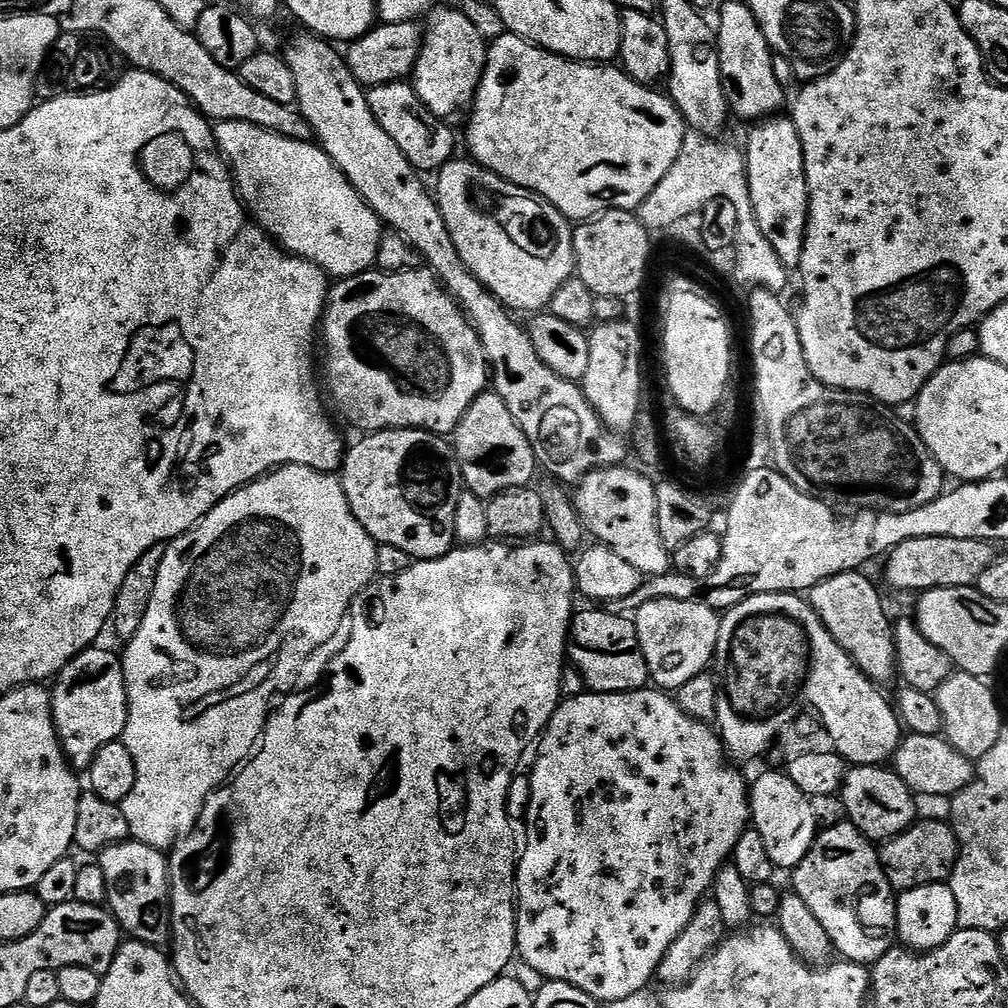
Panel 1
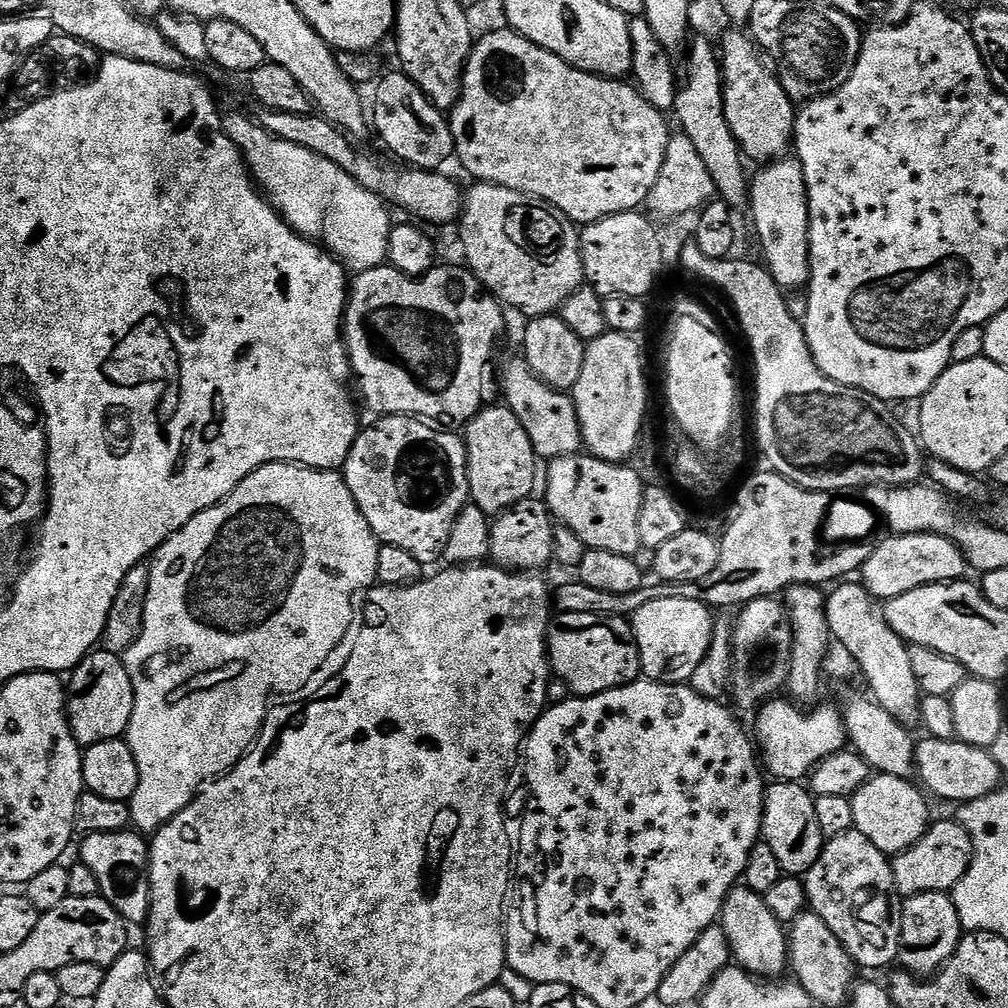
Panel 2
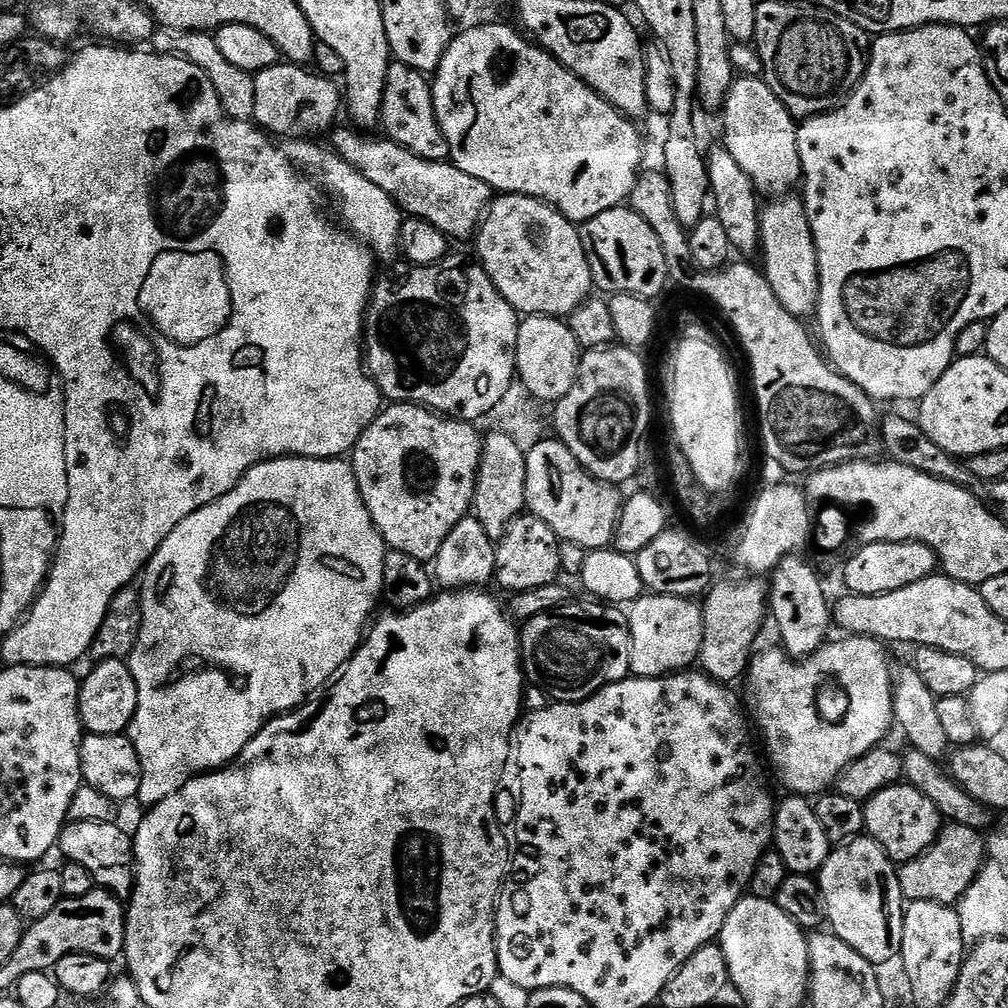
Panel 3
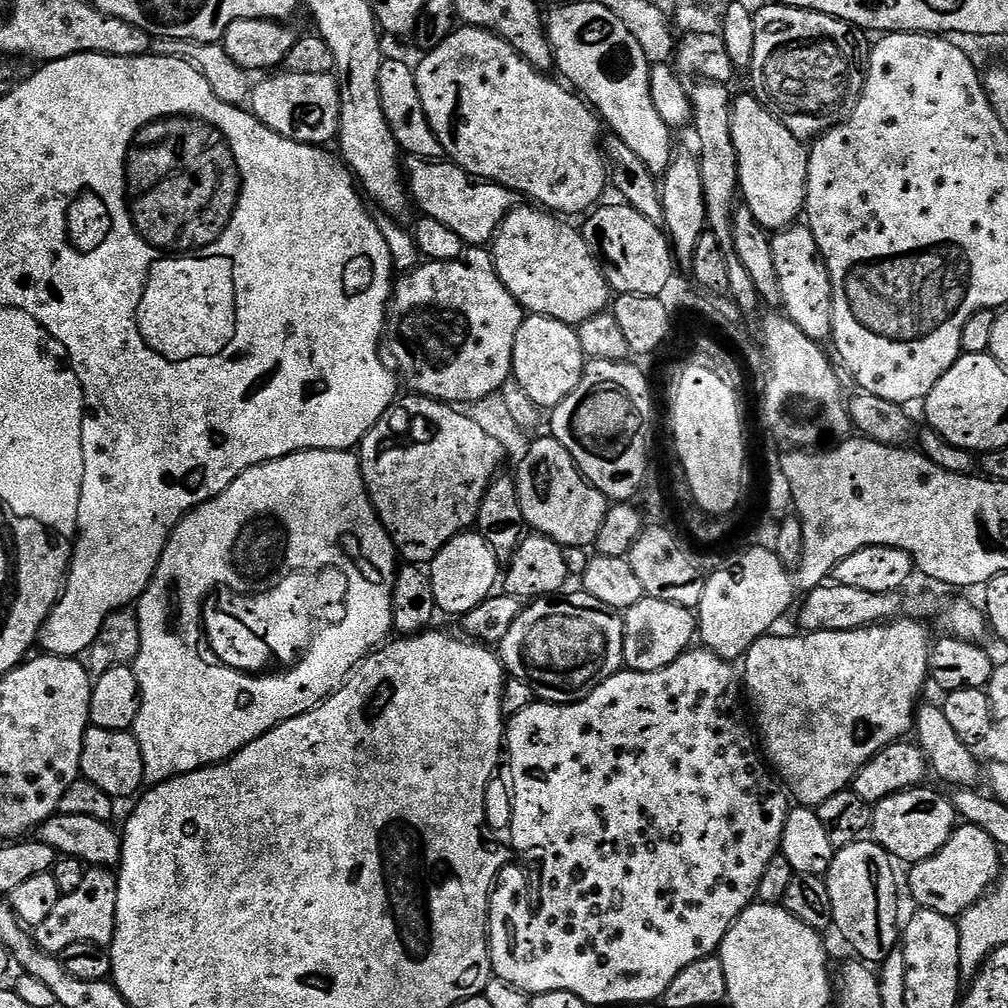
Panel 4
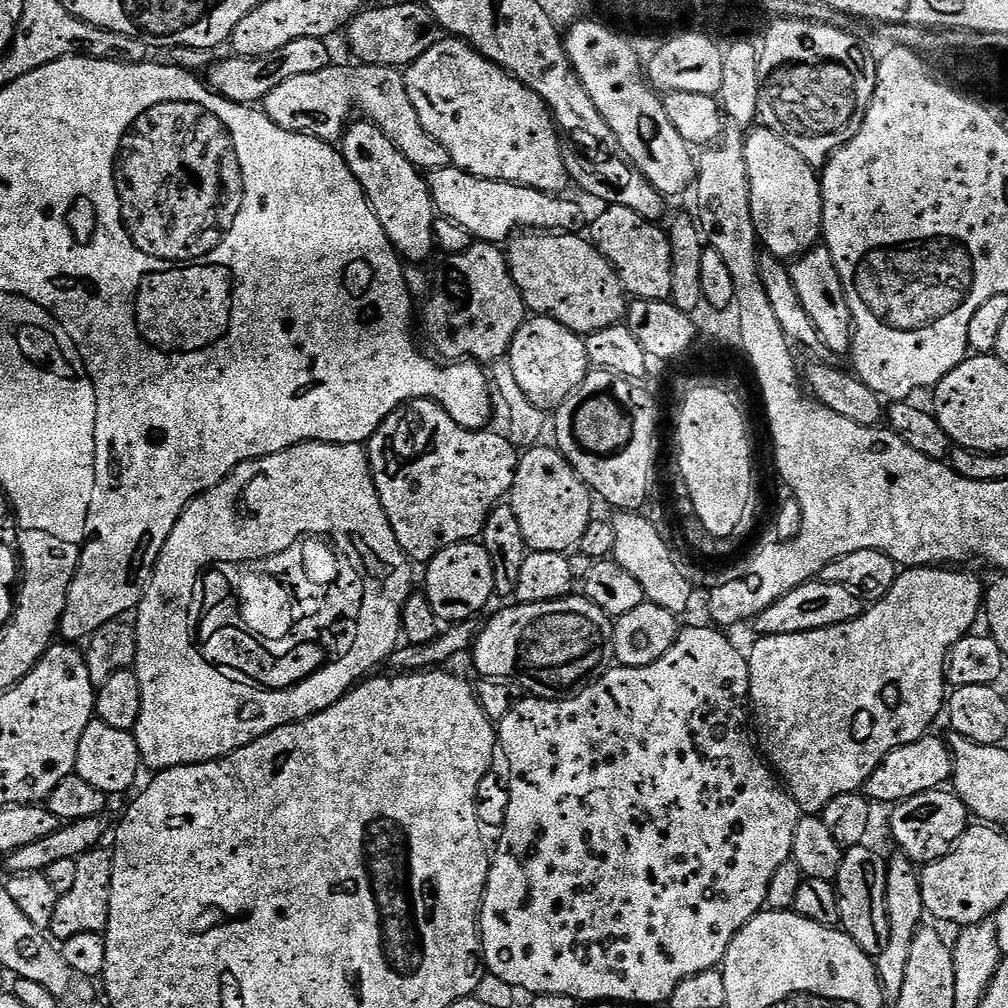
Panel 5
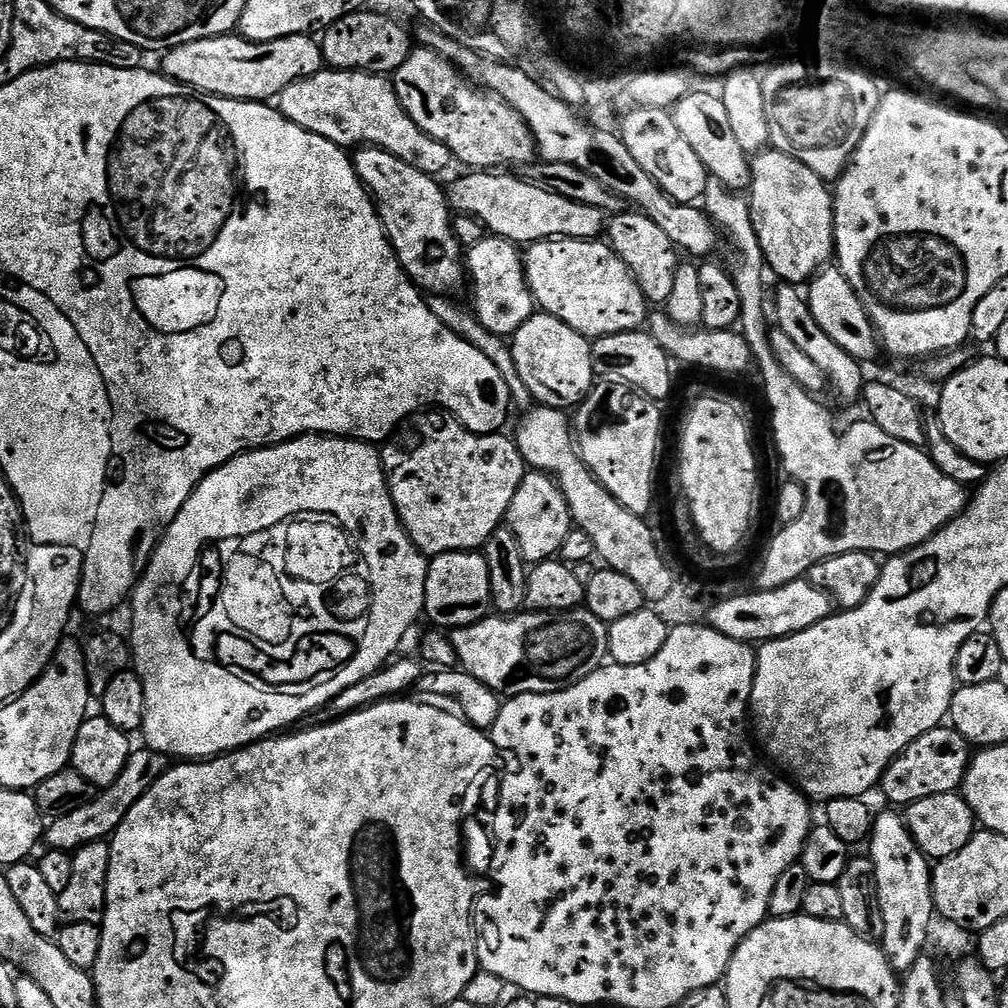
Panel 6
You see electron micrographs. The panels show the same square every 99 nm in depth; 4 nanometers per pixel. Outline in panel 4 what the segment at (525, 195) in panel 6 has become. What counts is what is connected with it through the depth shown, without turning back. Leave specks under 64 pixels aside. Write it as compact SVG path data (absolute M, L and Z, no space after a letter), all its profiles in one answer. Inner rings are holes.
M412 158L406 164L406 188L423 215L438 218L442 226L450 226L468 246L491 245L500 223L517 207L518 196L512 189L478 180L451 162L429 162Z

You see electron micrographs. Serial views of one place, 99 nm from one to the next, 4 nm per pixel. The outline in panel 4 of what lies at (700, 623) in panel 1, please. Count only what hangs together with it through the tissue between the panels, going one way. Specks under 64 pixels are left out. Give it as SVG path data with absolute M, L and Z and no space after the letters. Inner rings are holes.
M645 598L626 609L623 617L624 662L634 672L653 672L670 666L670 662L693 647L698 636L698 620L693 609L674 602Z

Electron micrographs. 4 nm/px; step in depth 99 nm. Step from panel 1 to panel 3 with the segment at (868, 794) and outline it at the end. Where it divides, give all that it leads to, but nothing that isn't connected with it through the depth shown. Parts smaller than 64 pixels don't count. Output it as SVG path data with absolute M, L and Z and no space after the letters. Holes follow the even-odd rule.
M907 782L874 794L864 804L864 827L867 835L880 843L882 850L897 865L918 858L936 841L942 827L938 806Z

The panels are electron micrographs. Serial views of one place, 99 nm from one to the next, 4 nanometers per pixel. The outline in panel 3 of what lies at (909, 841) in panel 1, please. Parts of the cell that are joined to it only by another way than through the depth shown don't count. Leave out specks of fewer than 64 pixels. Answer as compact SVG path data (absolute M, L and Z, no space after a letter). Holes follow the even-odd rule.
M961 824L941 827L939 836L928 847L927 852L899 865L900 889L905 901L921 900L955 906L962 898L962 894L970 890L974 878L978 878L980 867L984 864L986 840L980 835L977 829Z

